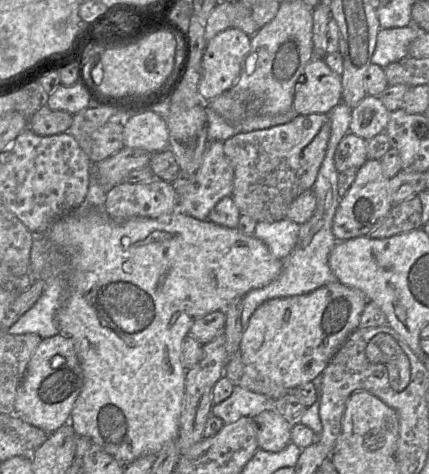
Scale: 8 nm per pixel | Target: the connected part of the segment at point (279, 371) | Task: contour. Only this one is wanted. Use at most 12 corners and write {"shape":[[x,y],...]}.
{"shape":[[329,283],[249,319],[243,362],[289,391],[321,374],[368,300]]}

